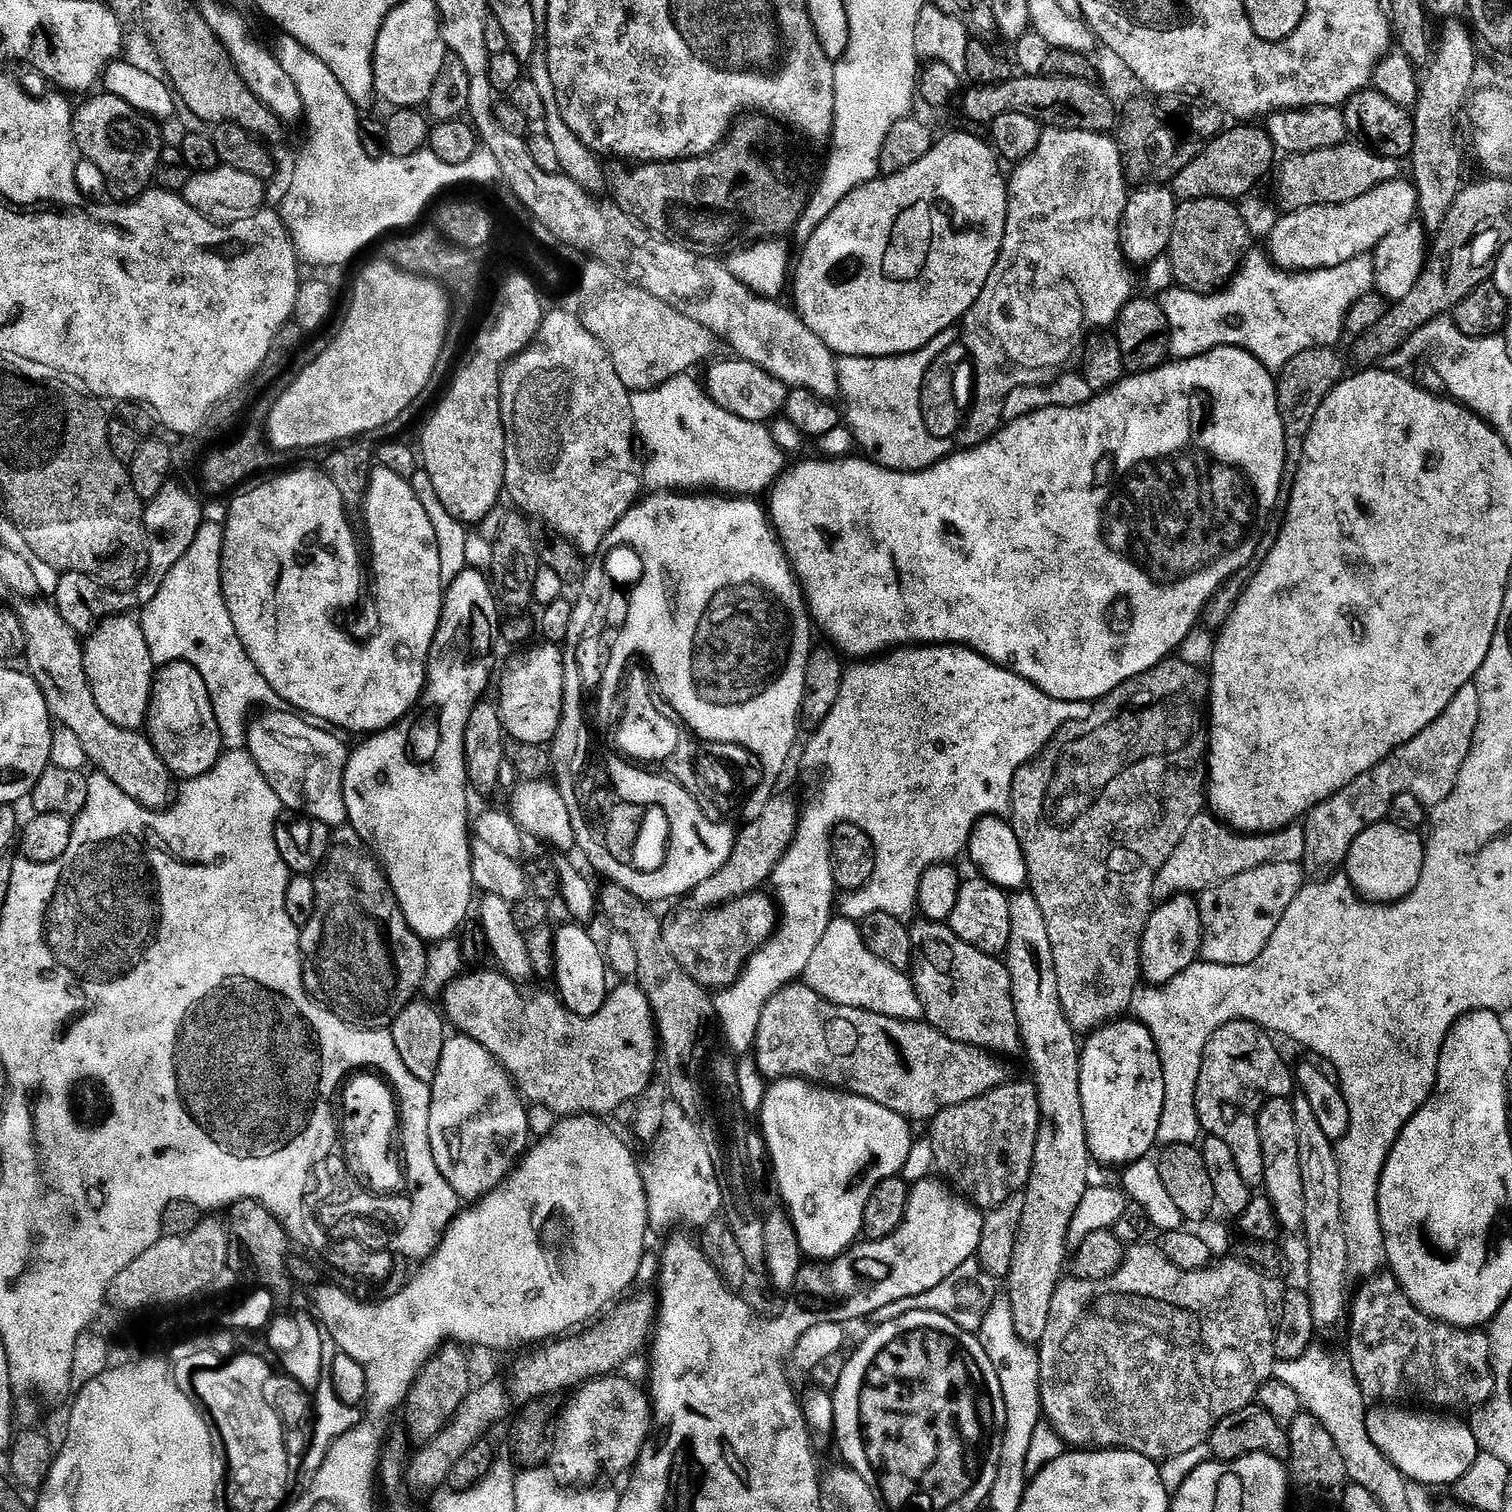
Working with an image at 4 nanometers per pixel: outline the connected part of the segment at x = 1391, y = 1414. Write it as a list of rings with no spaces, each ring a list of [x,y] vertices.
[[[1404,1406],[1373,1407],[1365,1418],[1365,1430],[1374,1447],[1409,1481],[1420,1486],[1463,1481],[1476,1457],[1481,1454],[1469,1425],[1463,1419],[1448,1414],[1420,1411],[1407,1412]]]

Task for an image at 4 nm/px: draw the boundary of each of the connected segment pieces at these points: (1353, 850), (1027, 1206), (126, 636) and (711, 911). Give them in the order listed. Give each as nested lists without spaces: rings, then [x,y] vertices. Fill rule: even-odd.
[[[1391,822],[1370,826],[1350,846],[1346,855],[1346,875],[1353,889],[1365,901],[1388,906],[1408,897],[1418,886],[1418,878],[1424,865],[1425,841],[1416,837],[1415,831],[1407,832]]]
[[[1055,1005],[1046,1006],[1044,1008],[1046,1012],[1036,1012],[1036,1020],[1028,1020],[1024,1014],[1015,1014],[1017,1020],[1019,1039],[1022,1046],[1025,1046],[1028,1056],[1028,1060],[1031,1063],[1032,1068],[1032,1082],[1034,1085],[1034,1091],[1039,1098],[1039,1110],[1040,1110],[1040,1124],[1038,1130],[1038,1138],[1035,1139],[1034,1148],[1034,1160],[1030,1166],[1030,1173],[1028,1175],[1028,1181],[1022,1190],[1022,1206],[1020,1208],[1019,1216],[1016,1216],[1016,1229],[1014,1235],[1014,1246],[1009,1253],[1010,1268],[1006,1277],[1006,1284],[1008,1284],[1008,1291],[1006,1291],[1006,1297],[1011,1304],[1011,1312],[1013,1316],[1013,1324],[1016,1333],[1020,1338],[1029,1344],[1038,1344],[1042,1338],[1042,1334],[1046,1330],[1046,1322],[1049,1320],[1049,1308],[1052,1301],[1053,1294],[1056,1292],[1056,1285],[1060,1281],[1062,1268],[1062,1262],[1064,1260],[1064,1248],[1067,1247],[1068,1234],[1070,1222],[1073,1220],[1074,1211],[1077,1210],[1081,1204],[1082,1198],[1085,1196],[1088,1189],[1088,1182],[1086,1182],[1086,1162],[1088,1163],[1088,1151],[1087,1151],[1087,1136],[1084,1132],[1083,1116],[1081,1114],[1081,1098],[1080,1098],[1080,1044],[1077,1040],[1076,1034],[1072,1031],[1065,1021],[1063,1012],[1057,1010]]]
[[[129,615],[105,617],[100,630],[83,645],[83,671],[100,712],[122,729],[139,731],[147,721],[156,664],[141,625]]]
[[[760,890],[749,892],[728,903],[703,910],[688,908],[663,921],[663,945],[682,971],[701,988],[731,988],[748,960],[771,939],[778,925],[778,908],[771,895],[763,896],[762,893]]]

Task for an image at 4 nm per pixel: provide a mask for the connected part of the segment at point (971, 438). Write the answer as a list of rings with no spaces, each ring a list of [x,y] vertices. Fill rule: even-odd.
[[[976,304],[963,323],[960,342],[974,362],[974,400],[972,412],[967,413],[964,425],[957,432],[956,442],[961,449],[967,450],[984,444],[1000,430],[1003,425],[1005,400],[1016,387],[1038,386],[1049,381],[1049,373],[1036,367],[1022,367],[1003,359],[999,344],[989,335],[983,325],[984,306]],[[964,328],[964,332],[963,332]]]

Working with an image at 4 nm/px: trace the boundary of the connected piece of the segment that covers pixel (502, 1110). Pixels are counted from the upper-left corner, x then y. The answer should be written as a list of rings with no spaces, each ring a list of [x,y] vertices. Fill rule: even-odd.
[[[452,1034],[444,1057],[439,1057],[438,1075],[431,1087],[430,1150],[442,1178],[449,1183],[456,1176],[456,1164],[468,1164],[468,1156],[456,1156],[456,1152],[472,1153],[476,1148],[476,1153],[495,1153],[501,1143],[500,1134],[512,1132],[509,1100],[514,1084],[482,1045],[464,1035]]]

